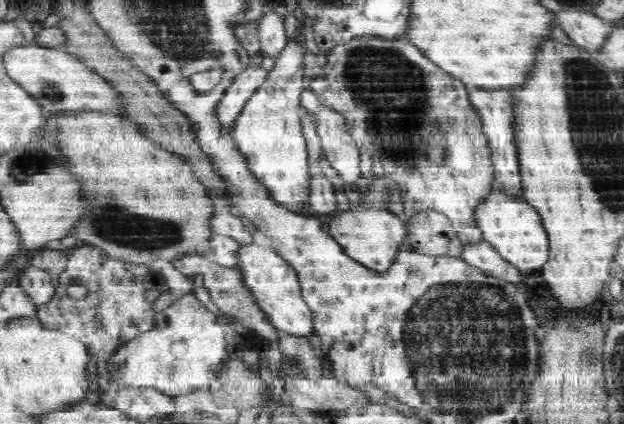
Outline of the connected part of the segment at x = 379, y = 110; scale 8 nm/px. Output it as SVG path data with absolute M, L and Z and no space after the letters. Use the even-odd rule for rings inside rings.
M372 36L336 46L324 55L323 67L323 77L330 87L319 95L320 104L328 109L342 109L338 113L344 117L346 130L354 137L360 153L380 153L382 161L402 161L384 163L382 167L386 175L394 175L403 191L407 219L418 212L434 210L450 219L454 232L466 246L484 241L476 211L493 192L497 173L494 149L466 85L434 65L418 47ZM435 122L442 122L449 144L446 161L438 166L426 161L418 145L418 133L428 133Z

